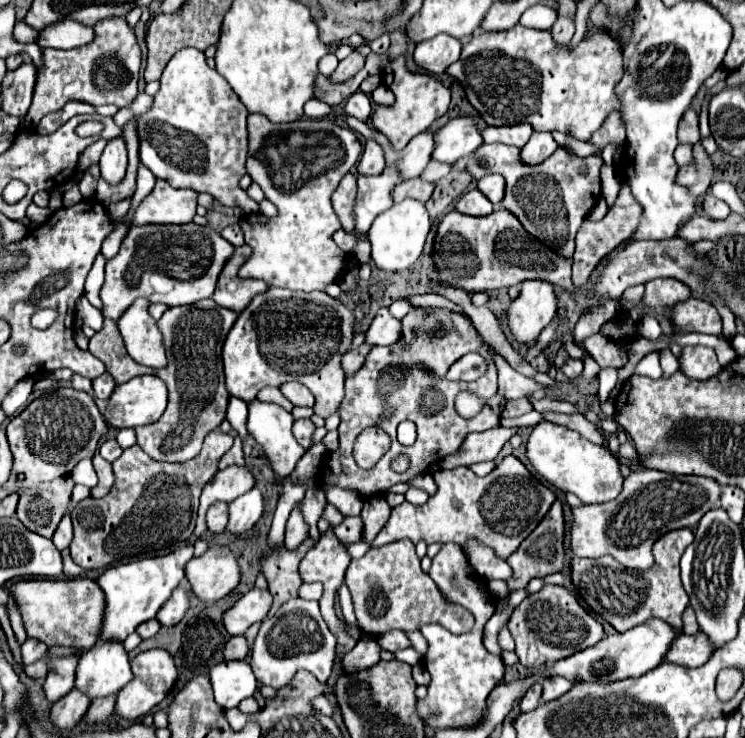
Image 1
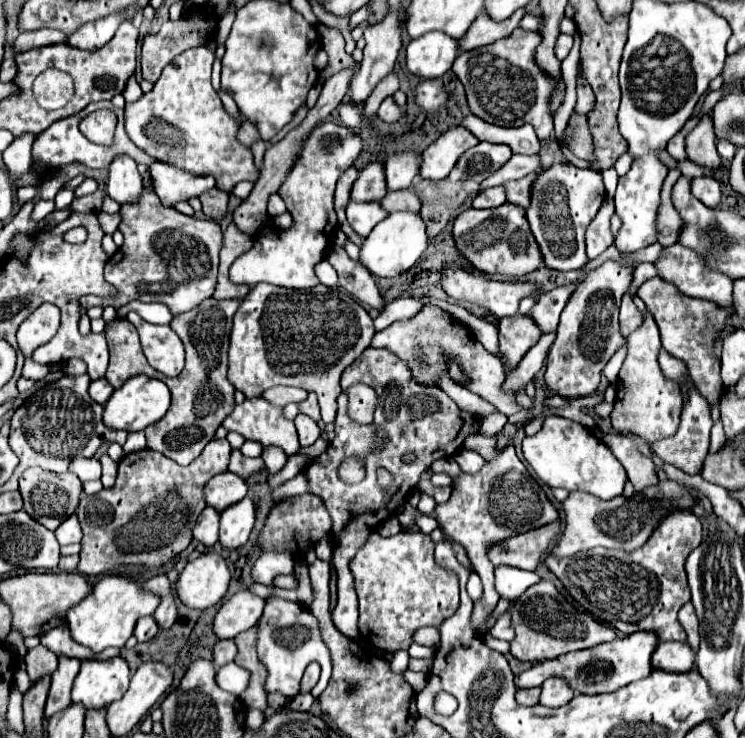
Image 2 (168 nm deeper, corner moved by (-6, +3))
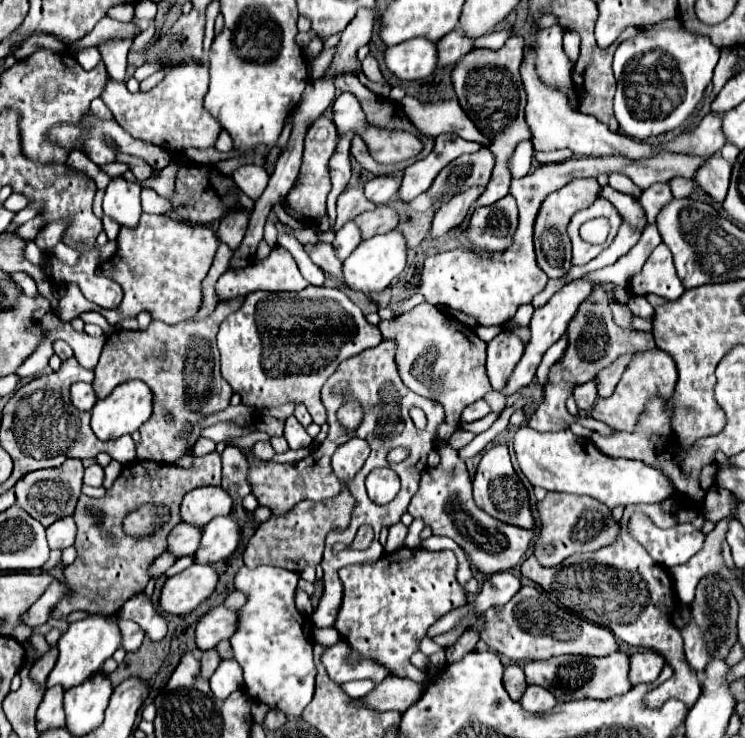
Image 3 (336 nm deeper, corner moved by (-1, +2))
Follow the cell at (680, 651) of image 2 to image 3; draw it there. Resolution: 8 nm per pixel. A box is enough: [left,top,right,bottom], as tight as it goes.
[631,650,665,684]

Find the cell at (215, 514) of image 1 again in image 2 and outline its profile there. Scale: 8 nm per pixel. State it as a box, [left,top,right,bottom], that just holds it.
[192,507,220,547]

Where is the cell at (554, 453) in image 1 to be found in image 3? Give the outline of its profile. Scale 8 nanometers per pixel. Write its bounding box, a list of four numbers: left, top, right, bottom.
[513,426,673,508]

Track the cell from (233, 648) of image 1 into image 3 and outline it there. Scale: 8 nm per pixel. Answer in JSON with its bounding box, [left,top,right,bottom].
[201,648,221,678]

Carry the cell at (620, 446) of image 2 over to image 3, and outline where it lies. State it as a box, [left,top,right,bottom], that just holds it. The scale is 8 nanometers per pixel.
[521,502,701,708]

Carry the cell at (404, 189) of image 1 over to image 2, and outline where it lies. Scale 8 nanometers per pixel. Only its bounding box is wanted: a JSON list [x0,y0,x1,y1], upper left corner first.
[380,189,420,213]

